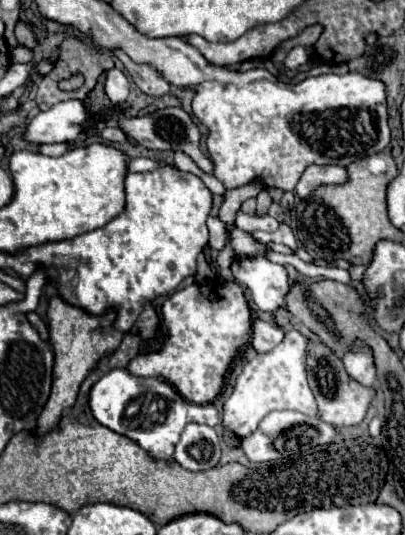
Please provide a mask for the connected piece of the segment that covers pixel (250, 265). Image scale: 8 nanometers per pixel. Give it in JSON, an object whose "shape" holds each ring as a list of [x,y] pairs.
{"shape":[[[259,256],[259,258],[235,258],[231,264],[231,272],[233,272],[235,282],[251,292],[253,304],[261,312],[273,312],[285,304],[285,294],[289,292],[289,278],[287,278],[285,266],[275,264],[263,256]]]}

